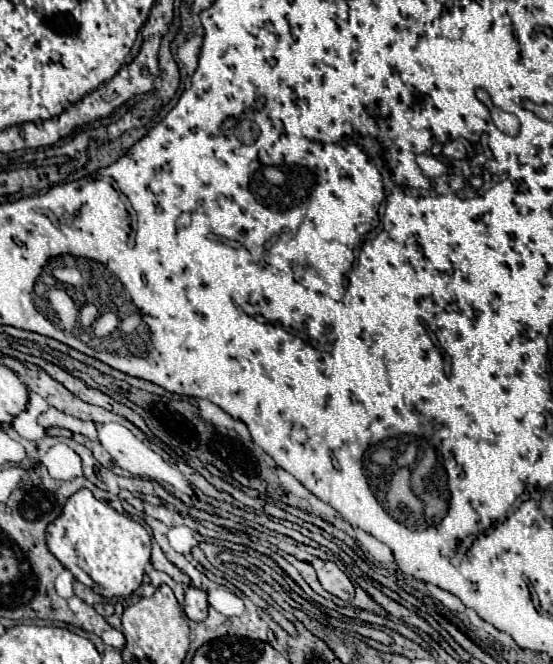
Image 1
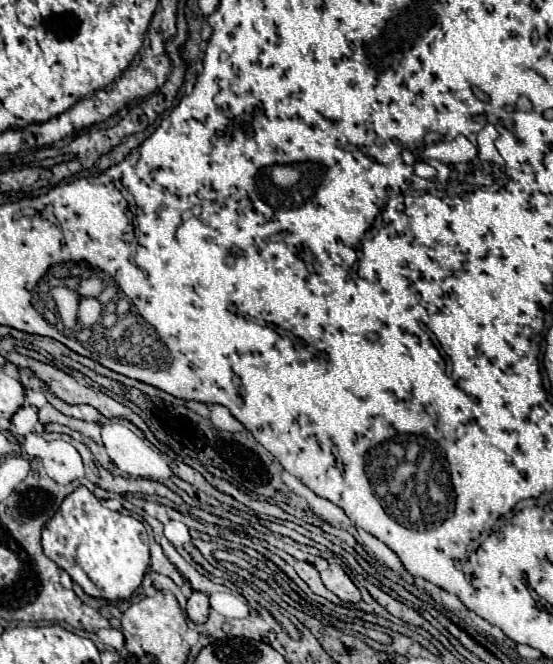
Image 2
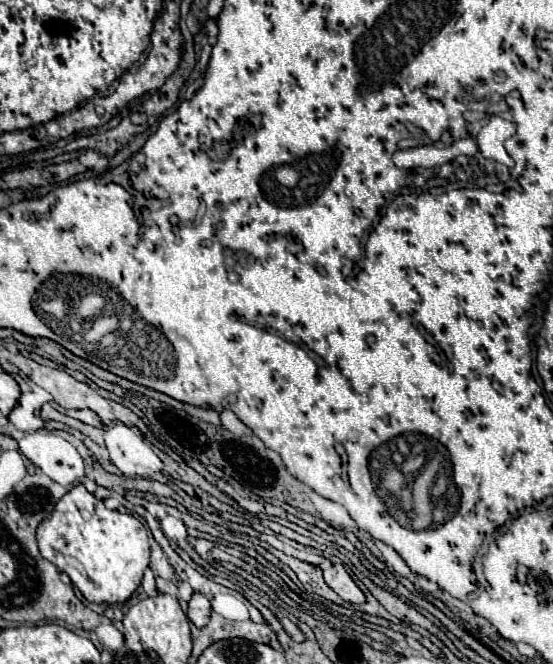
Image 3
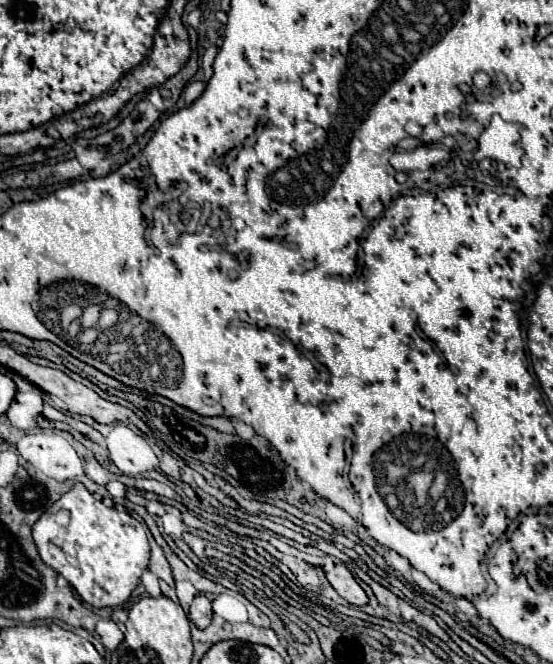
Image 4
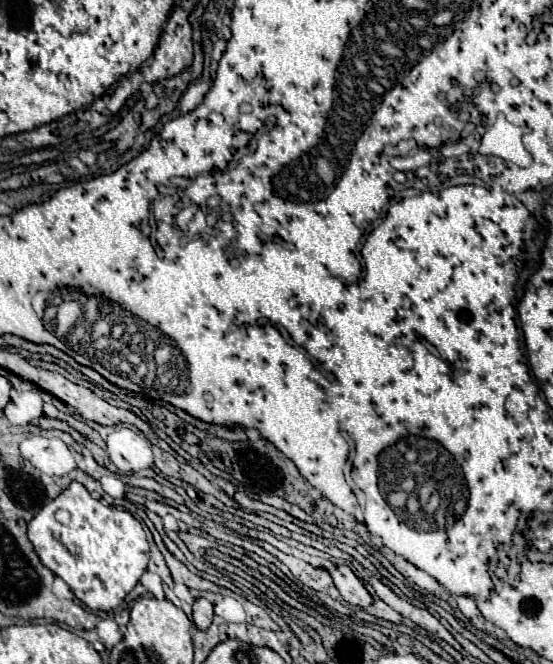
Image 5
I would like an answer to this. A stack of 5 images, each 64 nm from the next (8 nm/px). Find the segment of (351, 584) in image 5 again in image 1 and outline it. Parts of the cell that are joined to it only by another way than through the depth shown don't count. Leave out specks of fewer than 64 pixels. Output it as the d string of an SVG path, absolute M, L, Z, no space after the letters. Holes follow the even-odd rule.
M312 558L310 562L316 568L318 580L322 584L322 588L334 596L338 596L340 600L350 600L354 596L354 586L348 580L348 576L330 560L320 560L320 558Z

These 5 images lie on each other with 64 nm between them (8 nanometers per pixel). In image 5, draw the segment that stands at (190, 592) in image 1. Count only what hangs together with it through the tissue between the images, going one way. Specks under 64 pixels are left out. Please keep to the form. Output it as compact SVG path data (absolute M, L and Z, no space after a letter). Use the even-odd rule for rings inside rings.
M196 598L194 606L192 606L192 620L196 624L196 628L206 630L212 624L214 618L214 608L206 598Z

